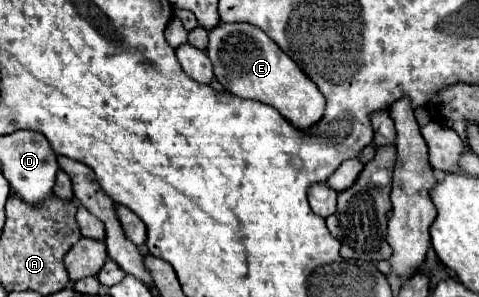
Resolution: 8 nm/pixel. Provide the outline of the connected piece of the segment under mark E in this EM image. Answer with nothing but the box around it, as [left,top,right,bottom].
[207,22,325,130]

